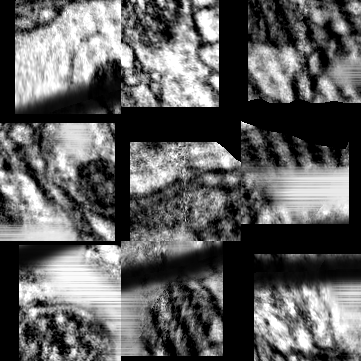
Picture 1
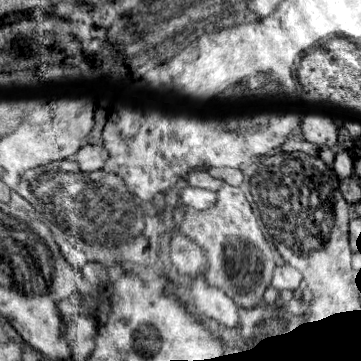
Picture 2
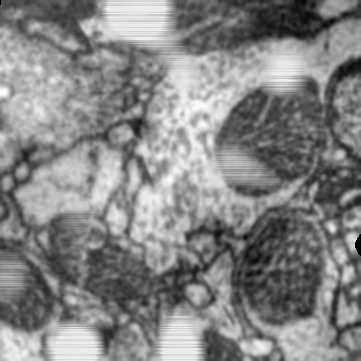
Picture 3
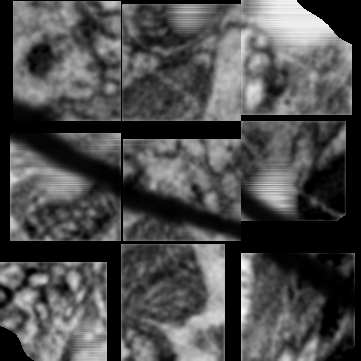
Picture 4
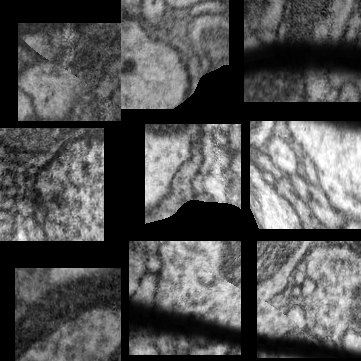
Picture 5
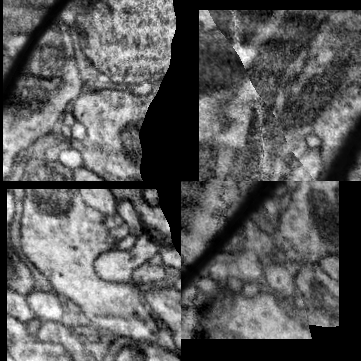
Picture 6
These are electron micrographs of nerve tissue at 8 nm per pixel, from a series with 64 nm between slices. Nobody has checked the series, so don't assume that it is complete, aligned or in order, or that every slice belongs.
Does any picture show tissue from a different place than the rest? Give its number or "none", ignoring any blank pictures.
none

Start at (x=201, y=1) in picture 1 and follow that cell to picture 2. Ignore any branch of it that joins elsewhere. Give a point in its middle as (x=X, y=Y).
(x=350, y=187)

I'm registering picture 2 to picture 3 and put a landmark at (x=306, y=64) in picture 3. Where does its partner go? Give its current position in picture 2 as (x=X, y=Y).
(x=267, y=57)

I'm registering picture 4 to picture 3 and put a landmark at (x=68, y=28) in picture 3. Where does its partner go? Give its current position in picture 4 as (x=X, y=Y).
(x=335, y=170)

